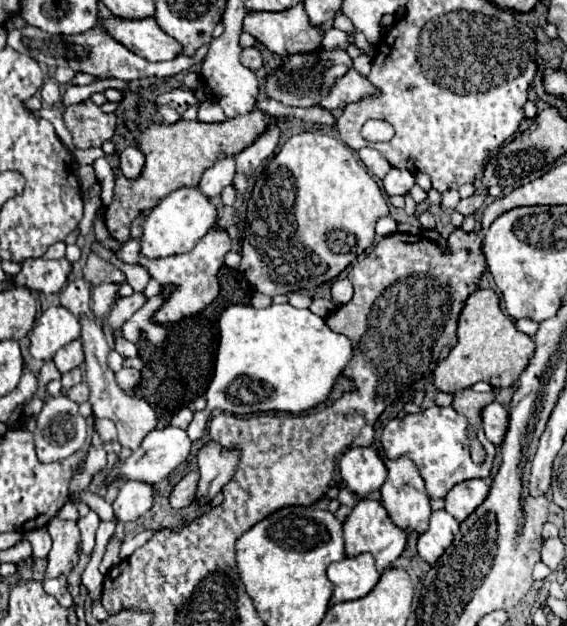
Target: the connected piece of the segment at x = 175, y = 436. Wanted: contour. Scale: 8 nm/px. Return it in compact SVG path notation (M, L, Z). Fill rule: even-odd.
M161 428L161 430L153 430L137 450L133 450L133 454L125 460L125 462L117 462L115 470L111 472L111 480L115 480L119 474L123 474L127 480L143 480L147 484L159 484L163 478L169 476L171 470L175 470L181 462L185 462L185 458L189 454L185 454L189 450L189 438L185 434L185 430L181 428Z

